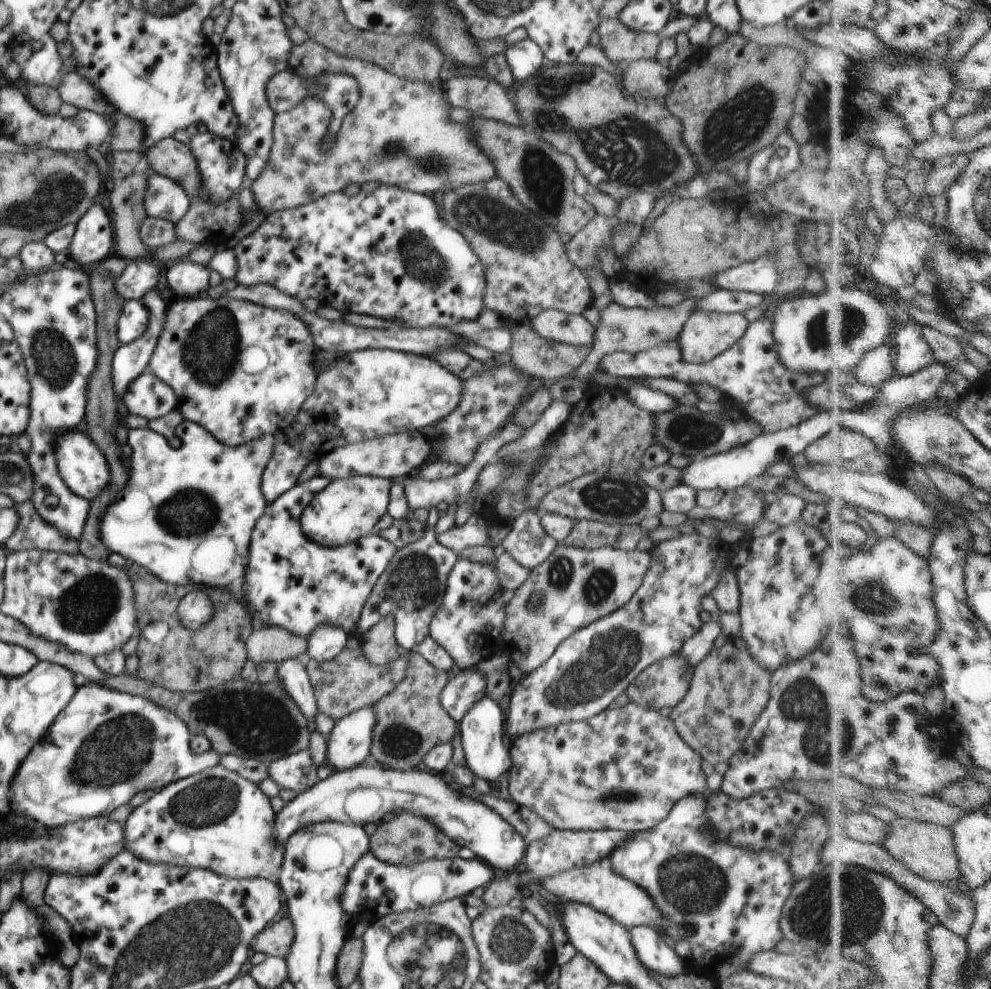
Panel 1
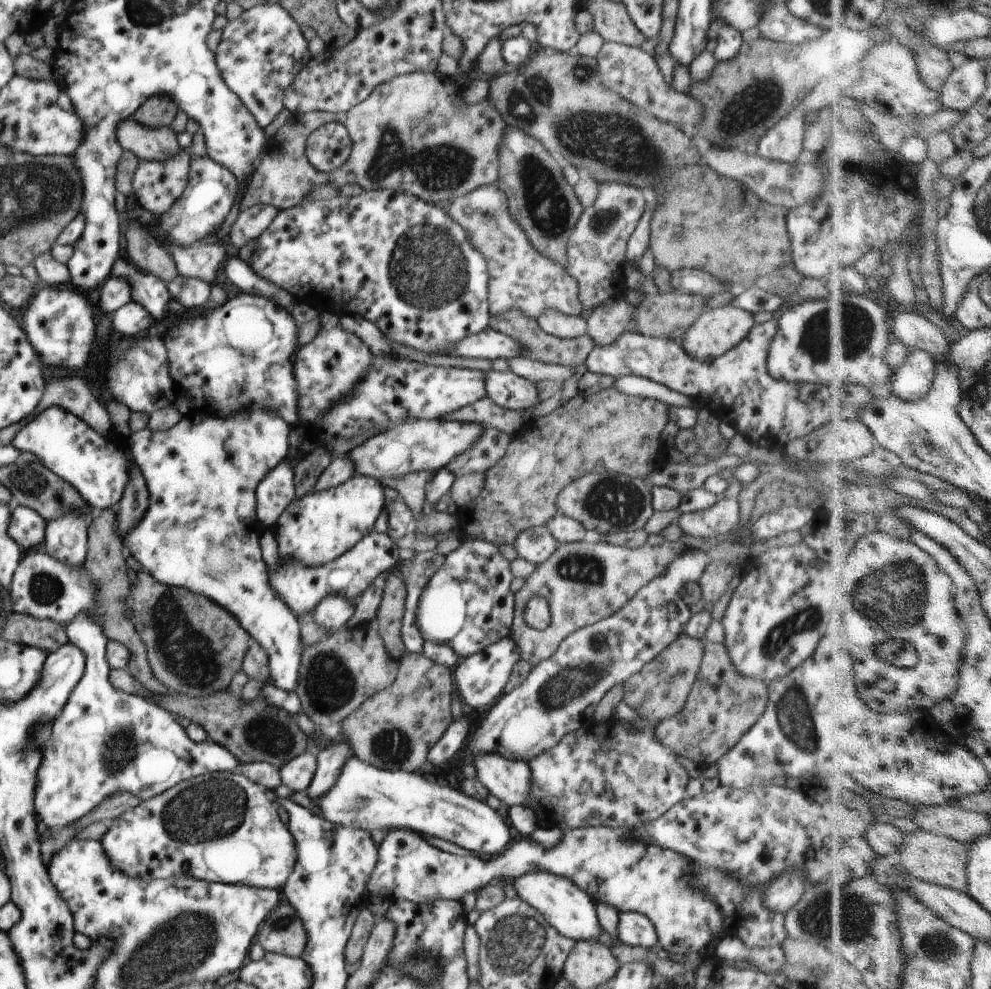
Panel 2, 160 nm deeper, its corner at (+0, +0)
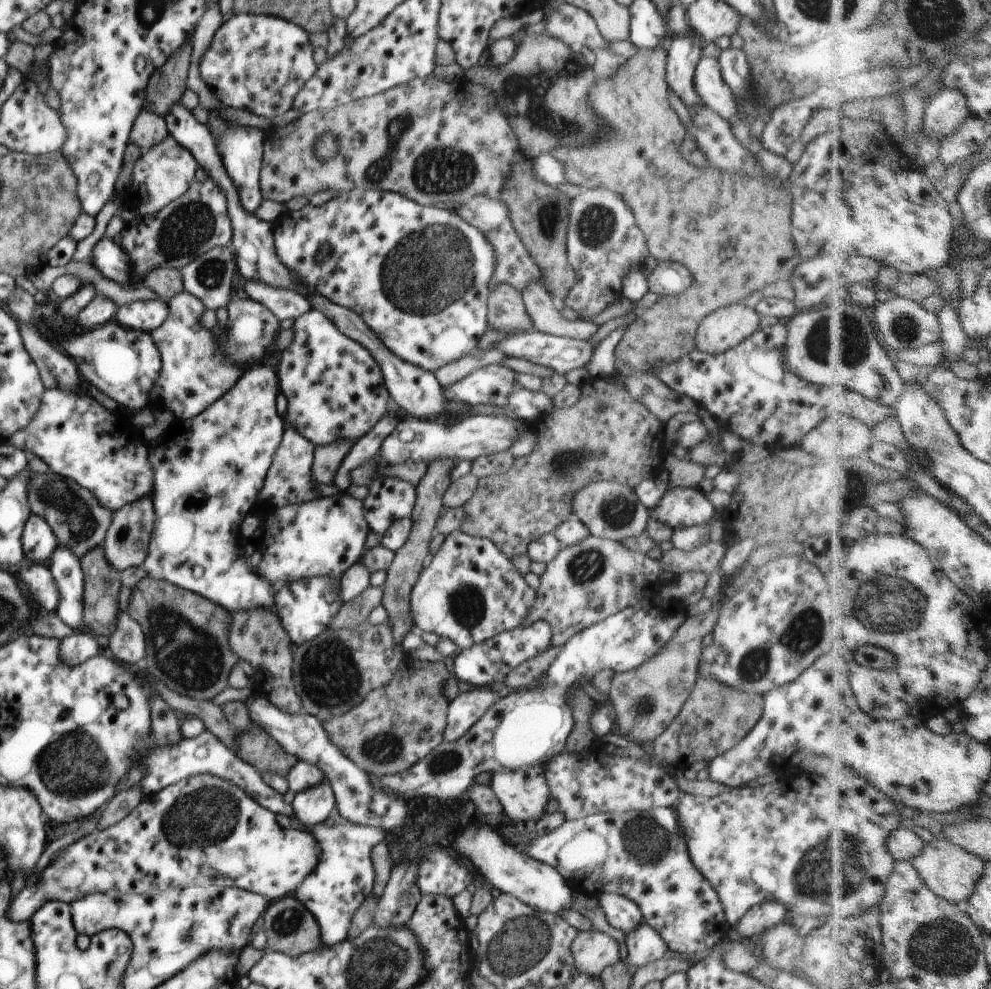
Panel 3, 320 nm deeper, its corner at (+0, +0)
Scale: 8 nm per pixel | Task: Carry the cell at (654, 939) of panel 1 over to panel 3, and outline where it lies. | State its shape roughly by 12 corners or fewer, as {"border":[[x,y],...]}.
{"border":[[613,892],[597,897],[608,924],[629,933],[643,922],[637,904]]}

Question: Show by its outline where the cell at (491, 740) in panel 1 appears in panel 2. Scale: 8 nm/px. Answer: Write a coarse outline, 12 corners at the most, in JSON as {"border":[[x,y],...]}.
{"border":[[498,753],[472,758],[477,779],[506,806],[528,806],[532,771]]}

